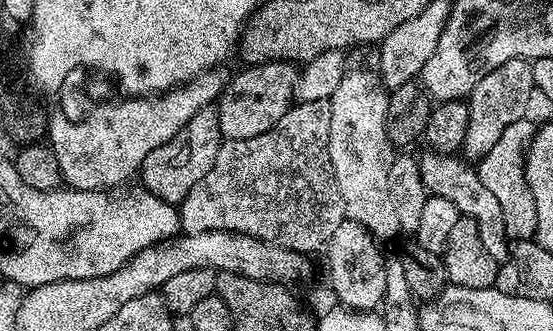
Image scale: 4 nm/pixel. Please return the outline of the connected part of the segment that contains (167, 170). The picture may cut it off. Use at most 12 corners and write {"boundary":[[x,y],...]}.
{"boundary":[[217,108],[200,110],[144,159],[141,188],[181,206],[212,171]]}

